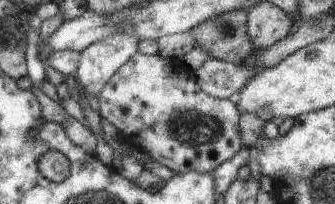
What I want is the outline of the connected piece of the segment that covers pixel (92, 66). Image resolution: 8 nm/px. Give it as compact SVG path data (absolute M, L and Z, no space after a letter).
M115 34L84 50L77 69L84 92L98 98L107 82L139 51L140 42L131 34Z

